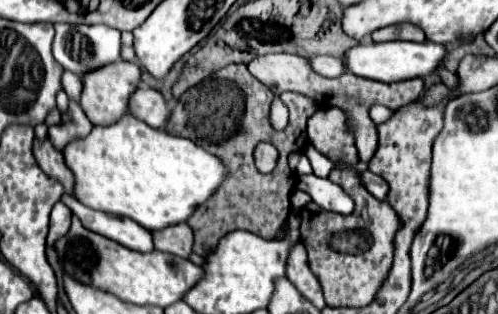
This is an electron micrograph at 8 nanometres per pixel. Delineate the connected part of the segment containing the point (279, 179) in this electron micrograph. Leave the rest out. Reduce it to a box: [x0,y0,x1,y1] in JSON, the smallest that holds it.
[165,65,319,257]

